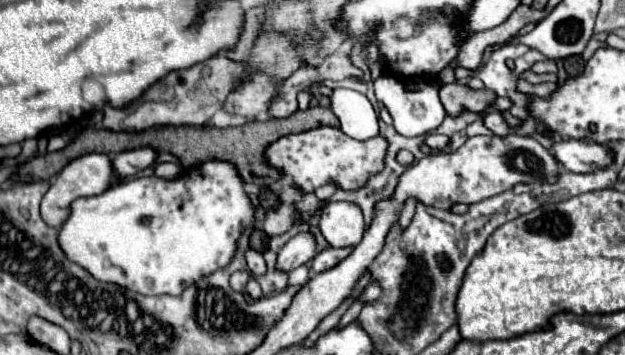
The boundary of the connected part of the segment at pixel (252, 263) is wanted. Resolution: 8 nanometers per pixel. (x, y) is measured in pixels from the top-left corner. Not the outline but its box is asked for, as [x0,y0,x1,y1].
[245,248,265,276]

